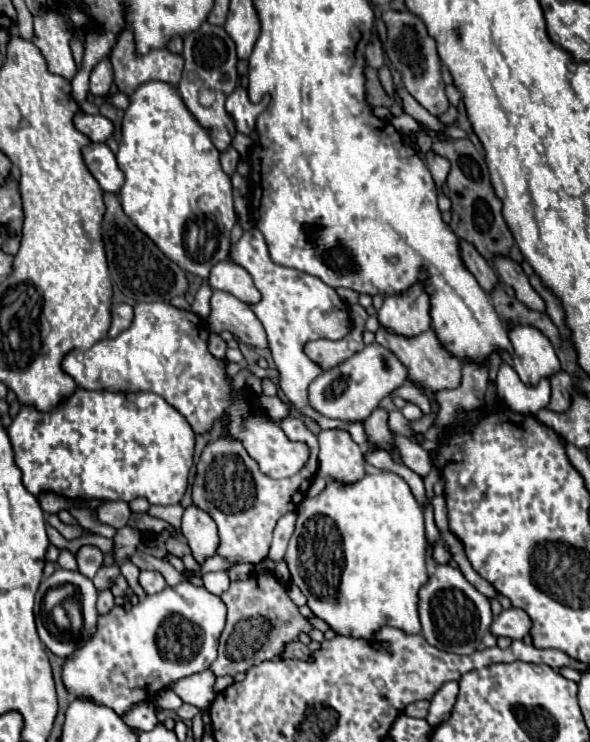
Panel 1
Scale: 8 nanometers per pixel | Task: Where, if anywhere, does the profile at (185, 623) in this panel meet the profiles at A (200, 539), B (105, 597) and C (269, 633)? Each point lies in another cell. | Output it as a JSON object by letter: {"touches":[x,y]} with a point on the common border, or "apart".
{"A":"apart","B":{"touches":[107,611]},"C":{"touches":[221,631]}}

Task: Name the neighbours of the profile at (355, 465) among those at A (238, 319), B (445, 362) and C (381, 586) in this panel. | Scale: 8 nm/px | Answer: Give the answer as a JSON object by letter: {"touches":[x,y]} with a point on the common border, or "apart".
{"A":"apart","B":"apart","C":{"touches":[346,482]}}

